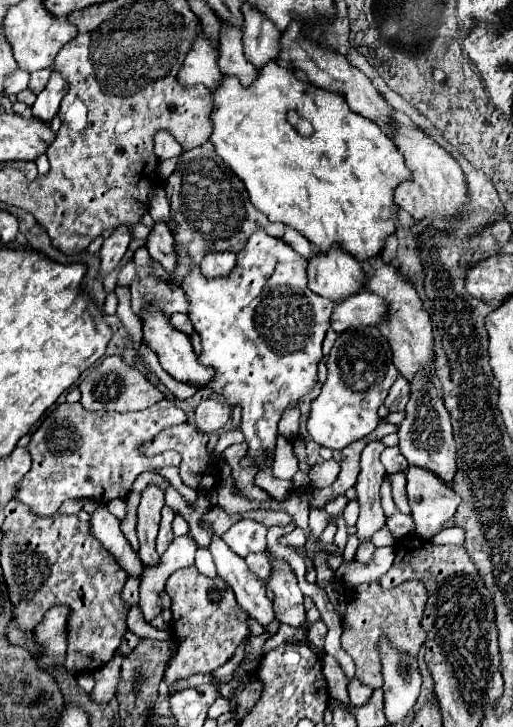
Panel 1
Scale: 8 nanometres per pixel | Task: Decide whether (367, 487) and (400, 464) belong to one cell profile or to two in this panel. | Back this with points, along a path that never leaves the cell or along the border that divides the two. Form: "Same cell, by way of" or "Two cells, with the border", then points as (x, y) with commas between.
Two cells, with the border (386, 447), (380, 455), (380, 461), (387, 474)

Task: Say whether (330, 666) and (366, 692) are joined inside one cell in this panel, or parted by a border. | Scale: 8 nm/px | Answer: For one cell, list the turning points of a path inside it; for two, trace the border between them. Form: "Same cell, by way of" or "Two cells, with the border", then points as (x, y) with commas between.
Two cells, with the border (349, 680), (347, 686), (348, 695), (350, 701), (355, 705), (355, 708)

